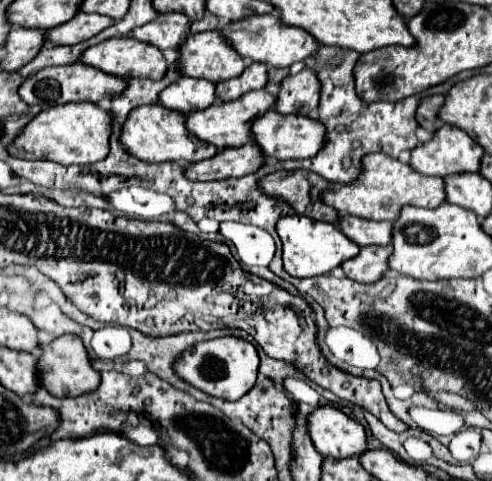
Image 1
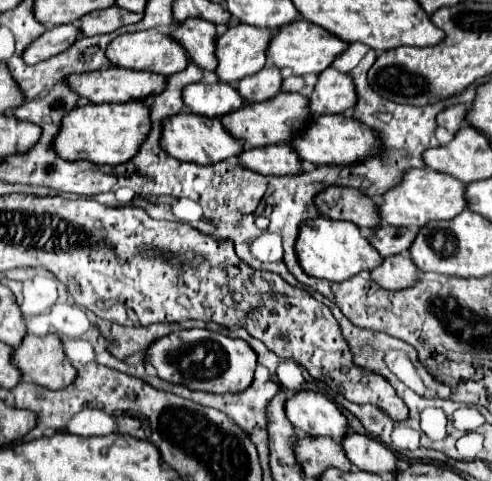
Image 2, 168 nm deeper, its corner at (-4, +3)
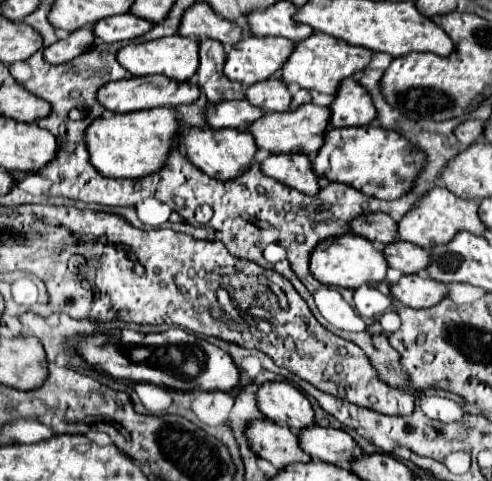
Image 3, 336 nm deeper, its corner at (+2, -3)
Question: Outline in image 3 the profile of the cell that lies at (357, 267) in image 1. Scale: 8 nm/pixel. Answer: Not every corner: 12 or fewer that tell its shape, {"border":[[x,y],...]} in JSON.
{"border":[[404,275],[392,295],[406,307],[426,309],[448,295],[444,283]]}

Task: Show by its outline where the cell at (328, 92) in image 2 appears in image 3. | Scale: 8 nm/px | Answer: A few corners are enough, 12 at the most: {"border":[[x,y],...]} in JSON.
{"border":[[352,77],[342,81],[330,111],[332,127],[376,119],[370,93]]}

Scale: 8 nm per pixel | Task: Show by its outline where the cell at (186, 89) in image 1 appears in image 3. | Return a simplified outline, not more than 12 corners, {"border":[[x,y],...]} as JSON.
{"border":[[248,101],[216,103],[206,107],[212,129],[250,129],[266,111]]}

